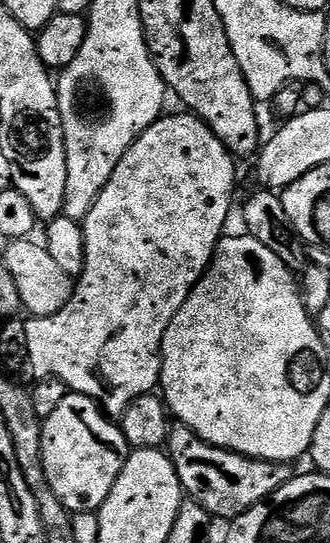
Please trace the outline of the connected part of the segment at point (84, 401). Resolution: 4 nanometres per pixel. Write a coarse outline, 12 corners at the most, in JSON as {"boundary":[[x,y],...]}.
{"boundary":[[69,392],[41,425],[43,470],[70,514],[97,512],[130,454]]}

